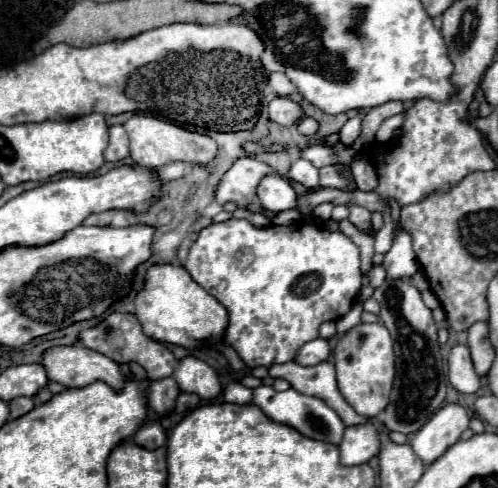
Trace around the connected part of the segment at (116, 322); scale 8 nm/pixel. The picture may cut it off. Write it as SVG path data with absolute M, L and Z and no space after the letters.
M112 313L108 319L98 323L94 329L82 331L80 333L80 345L110 357L112 361L116 361L120 365L128 365L128 363L142 365L146 369L150 381L170 377L174 373L174 369L178 367L178 361L172 355L172 351L168 351L168 347L164 347L162 343L152 341L150 337L146 337L142 333L142 327L138 323L138 319L132 313Z

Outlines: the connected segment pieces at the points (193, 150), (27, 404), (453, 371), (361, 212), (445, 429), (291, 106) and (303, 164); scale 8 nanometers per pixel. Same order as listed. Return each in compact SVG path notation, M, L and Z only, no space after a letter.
M134 115L134 117L130 117L130 121L124 127L130 137L132 161L140 167L146 167L146 169L160 169L166 163L174 163L174 161L184 161L184 163L194 163L194 165L206 167L218 155L218 143L214 139L210 139L207 134L186 131L178 125L164 123L162 119L156 119L156 117Z
M18 397L18 399L12 399L8 405L10 405L10 417L12 417L12 419L22 417L22 415L26 415L28 411L32 411L32 409L36 407L36 405L32 403L30 397Z
M454 345L448 357L450 385L460 393L474 393L480 387L480 377L474 371L470 351L466 345Z
M350 207L350 221L360 229L366 231L370 235L376 235L376 231L372 229L372 221L370 221L370 211L364 207Z
M456 403L444 405L414 435L410 445L414 453L422 459L422 463L430 465L432 461L436 461L436 457L440 457L440 453L444 453L444 449L448 449L448 445L454 445L460 439L462 431L468 429L468 423L470 423L470 417L464 407Z
M278 97L268 105L270 121L276 121L280 125L296 125L304 117L304 111L298 103L294 103L288 97Z
M296 159L288 171L288 177L300 185L304 185L306 189L314 191L320 187L320 177L318 177L318 169L306 161L306 159Z

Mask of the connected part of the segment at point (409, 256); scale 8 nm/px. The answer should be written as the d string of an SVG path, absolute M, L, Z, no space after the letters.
M400 231L400 235L396 235L392 249L384 255L382 267L386 269L386 279L412 277L418 271L418 261L412 251L412 239L406 231Z

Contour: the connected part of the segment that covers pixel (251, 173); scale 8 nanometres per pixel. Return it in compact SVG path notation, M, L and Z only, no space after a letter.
M252 157L238 159L222 177L216 189L216 201L222 205L228 201L234 201L238 205L250 205L256 199L256 187L260 179L268 173L270 167Z

